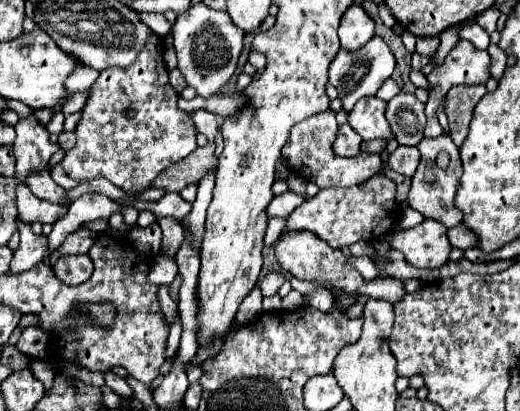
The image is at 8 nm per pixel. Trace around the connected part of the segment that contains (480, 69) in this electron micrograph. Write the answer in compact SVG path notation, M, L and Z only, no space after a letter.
M460 39L460 41L452 47L452 51L448 53L444 65L432 69L432 73L430 73L426 79L428 79L428 85L430 85L430 89L428 89L430 97L428 97L428 103L426 103L426 117L428 117L428 123L426 123L426 127L424 127L424 135L426 135L426 137L438 137L438 135L444 133L444 129L442 129L440 123L438 123L436 111L438 111L440 103L444 101L444 95L446 95L448 89L454 87L454 85L486 83L486 81L490 79L490 55L488 55L488 51L476 49L470 41Z

